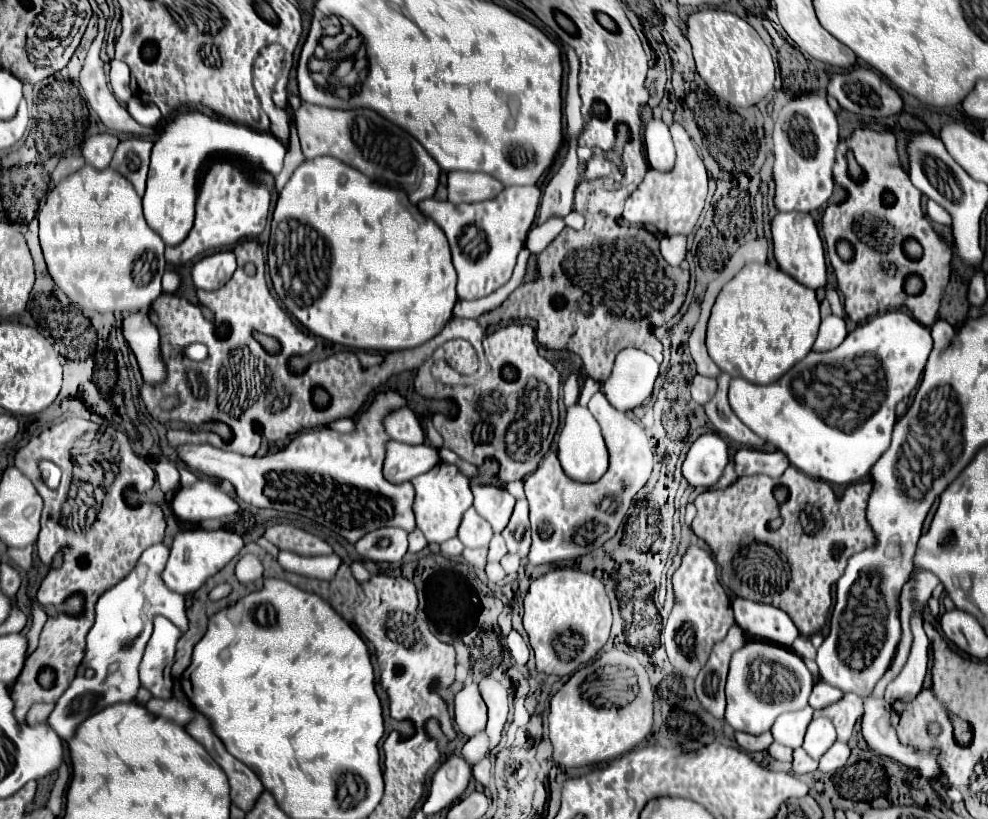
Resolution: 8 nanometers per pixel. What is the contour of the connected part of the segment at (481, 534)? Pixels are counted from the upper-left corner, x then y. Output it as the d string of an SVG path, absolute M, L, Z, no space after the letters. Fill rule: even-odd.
M468 509L466 515L462 517L460 529L458 529L458 539L470 547L470 549L480 549L480 547L488 547L490 539L492 539L492 529L490 523L480 517L476 513L476 509Z

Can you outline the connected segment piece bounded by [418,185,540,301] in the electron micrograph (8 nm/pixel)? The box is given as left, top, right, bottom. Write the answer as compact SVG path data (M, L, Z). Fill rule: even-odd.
M506 187L498 197L474 205L454 205L450 201L424 199L418 209L434 219L446 233L452 261L458 273L458 299L472 301L492 295L512 277L516 257L526 243L540 203L538 187Z

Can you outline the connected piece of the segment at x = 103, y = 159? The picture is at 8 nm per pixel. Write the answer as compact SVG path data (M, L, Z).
M100 133L100 135L90 137L82 147L86 163L96 169L106 169L112 161L112 155L114 155L114 149L118 143L120 143L118 137L108 135L108 133Z

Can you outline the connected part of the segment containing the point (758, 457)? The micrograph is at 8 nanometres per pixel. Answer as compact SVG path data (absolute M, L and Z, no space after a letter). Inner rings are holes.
M740 449L734 455L734 469L738 477L756 475L756 473L780 477L788 465L790 461L782 451L766 453L766 451L756 451L756 449Z

